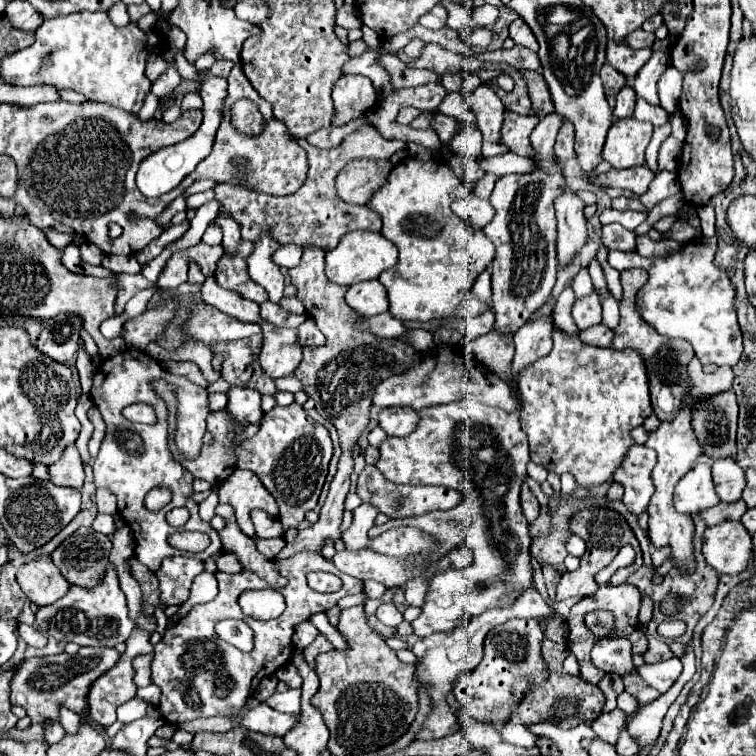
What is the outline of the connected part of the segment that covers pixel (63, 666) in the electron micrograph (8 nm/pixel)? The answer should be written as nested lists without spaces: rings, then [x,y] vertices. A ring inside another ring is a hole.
[[[81,648],[77,656],[55,654],[43,658],[23,660],[11,680],[11,704],[19,704],[27,710],[31,724],[39,724],[43,720],[55,720],[59,704],[65,704],[73,712],[85,712],[87,702],[85,696],[91,684],[112,668],[120,658],[115,648]]]

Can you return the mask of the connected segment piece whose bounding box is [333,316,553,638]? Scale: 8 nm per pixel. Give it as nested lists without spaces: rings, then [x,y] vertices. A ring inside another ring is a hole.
[[[541,316],[535,322],[525,322],[515,332],[515,356],[511,364],[511,380],[507,382],[513,390],[513,398],[517,400],[517,408],[513,412],[489,408],[481,402],[453,402],[421,408],[417,410],[419,424],[409,436],[389,438],[379,446],[381,458],[375,466],[387,480],[397,480],[397,484],[443,484],[463,494],[463,502],[451,510],[429,512],[417,518],[391,520],[369,530],[369,538],[399,526],[415,526],[423,530],[435,540],[433,554],[423,562],[413,564],[405,558],[385,556],[371,548],[353,552],[343,550],[333,556],[333,564],[343,574],[361,580],[377,580],[387,588],[402,587],[406,581],[427,574],[429,592],[423,604],[423,612],[417,620],[411,622],[413,634],[419,638],[431,636],[435,632],[449,632],[461,624],[467,624],[473,616],[479,616],[489,608],[505,608],[517,600],[519,592],[525,592],[525,588],[533,586],[529,524],[519,504],[521,484],[527,478],[529,446],[519,422],[523,400],[517,388],[517,376],[529,364],[549,354],[551,330],[553,318]],[[461,546],[467,546],[473,552],[471,566],[461,570],[429,570],[451,550]]]

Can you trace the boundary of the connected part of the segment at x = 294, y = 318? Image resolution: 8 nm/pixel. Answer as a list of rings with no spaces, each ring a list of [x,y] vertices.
[[[265,302],[261,306],[261,316],[263,320],[275,324],[275,326],[281,326],[281,328],[297,328],[307,316],[297,316],[297,314],[291,314],[287,310],[283,310],[279,304],[275,302]]]

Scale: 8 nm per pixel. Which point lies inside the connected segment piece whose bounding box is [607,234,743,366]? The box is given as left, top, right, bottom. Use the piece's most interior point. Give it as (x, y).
(687, 296)

